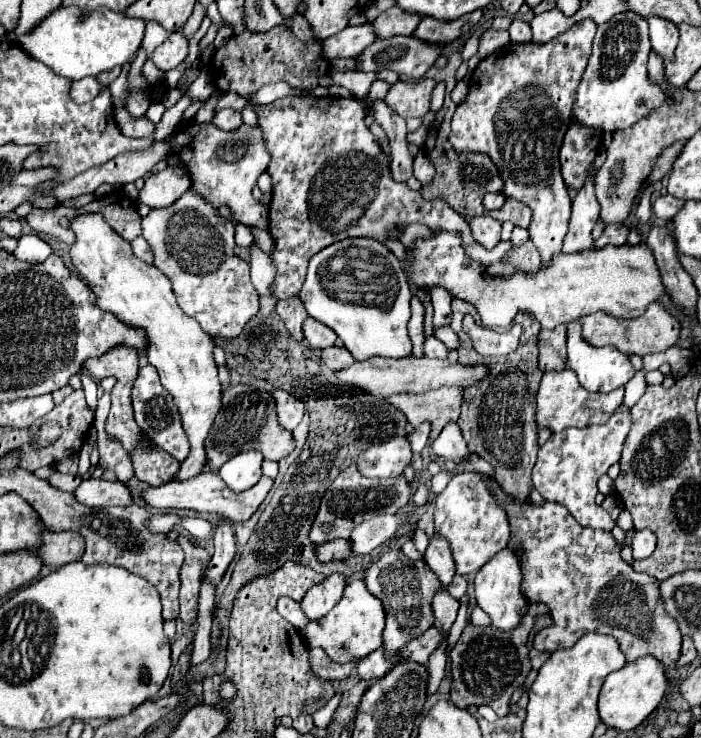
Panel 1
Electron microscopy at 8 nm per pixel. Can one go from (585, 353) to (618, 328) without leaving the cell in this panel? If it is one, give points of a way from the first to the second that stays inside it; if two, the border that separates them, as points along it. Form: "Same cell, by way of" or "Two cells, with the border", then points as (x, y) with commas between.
Two cells, with the border (581, 318), (584, 339), (590, 345), (596, 347), (614, 346), (618, 351), (628, 356)

